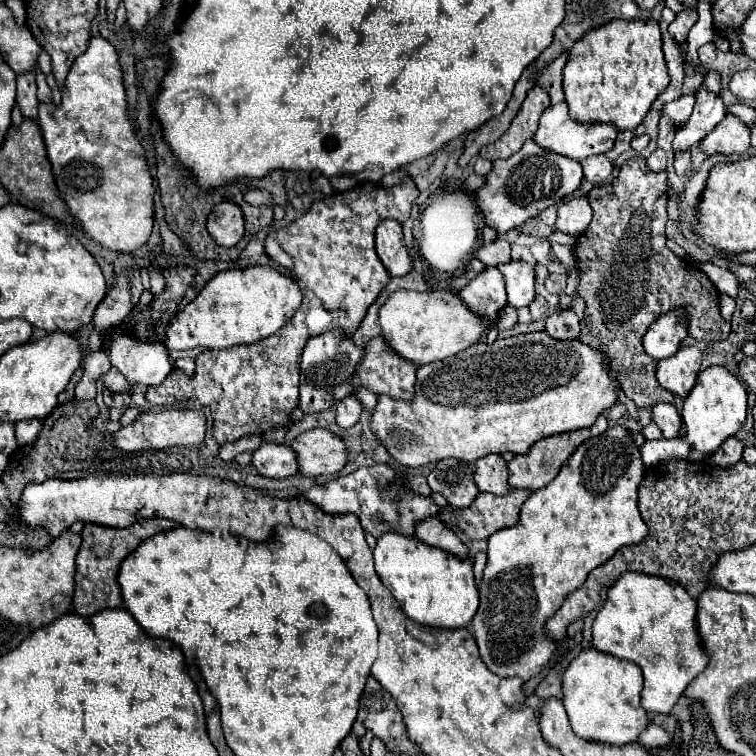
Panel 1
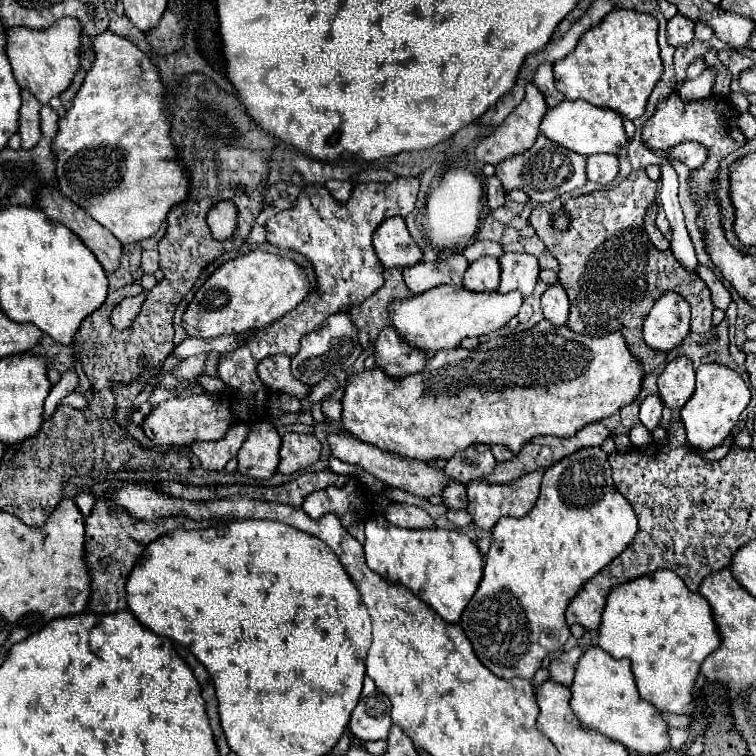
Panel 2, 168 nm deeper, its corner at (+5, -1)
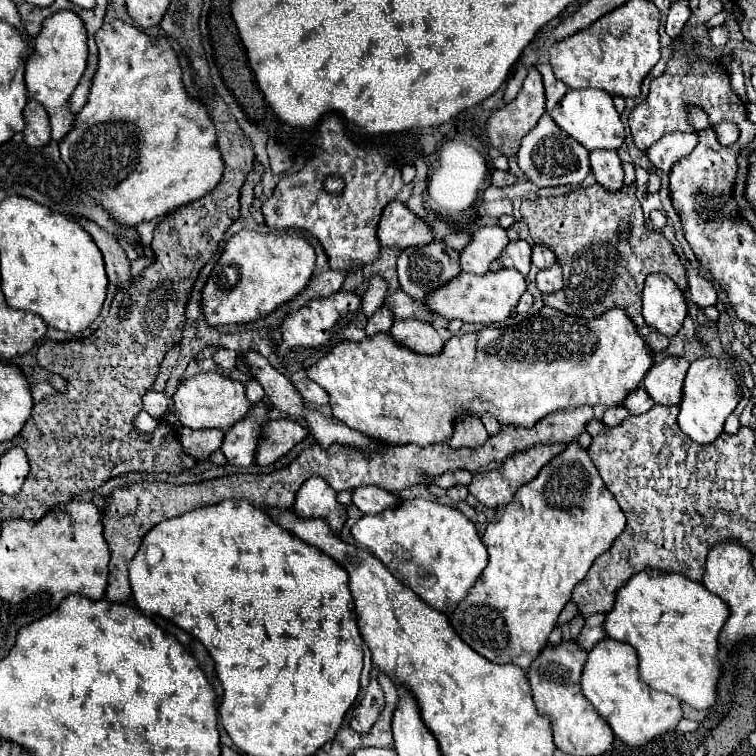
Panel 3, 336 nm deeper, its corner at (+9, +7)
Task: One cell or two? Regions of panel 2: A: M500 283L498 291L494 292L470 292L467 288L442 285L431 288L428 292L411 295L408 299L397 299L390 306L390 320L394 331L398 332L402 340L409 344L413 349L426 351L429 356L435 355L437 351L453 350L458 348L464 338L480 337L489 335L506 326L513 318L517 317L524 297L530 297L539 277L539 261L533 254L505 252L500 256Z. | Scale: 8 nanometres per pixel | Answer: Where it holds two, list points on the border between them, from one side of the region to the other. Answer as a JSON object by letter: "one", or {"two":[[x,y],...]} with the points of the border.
{"A":{"two":[[497,291],[504,293],[518,290],[524,296]]}}

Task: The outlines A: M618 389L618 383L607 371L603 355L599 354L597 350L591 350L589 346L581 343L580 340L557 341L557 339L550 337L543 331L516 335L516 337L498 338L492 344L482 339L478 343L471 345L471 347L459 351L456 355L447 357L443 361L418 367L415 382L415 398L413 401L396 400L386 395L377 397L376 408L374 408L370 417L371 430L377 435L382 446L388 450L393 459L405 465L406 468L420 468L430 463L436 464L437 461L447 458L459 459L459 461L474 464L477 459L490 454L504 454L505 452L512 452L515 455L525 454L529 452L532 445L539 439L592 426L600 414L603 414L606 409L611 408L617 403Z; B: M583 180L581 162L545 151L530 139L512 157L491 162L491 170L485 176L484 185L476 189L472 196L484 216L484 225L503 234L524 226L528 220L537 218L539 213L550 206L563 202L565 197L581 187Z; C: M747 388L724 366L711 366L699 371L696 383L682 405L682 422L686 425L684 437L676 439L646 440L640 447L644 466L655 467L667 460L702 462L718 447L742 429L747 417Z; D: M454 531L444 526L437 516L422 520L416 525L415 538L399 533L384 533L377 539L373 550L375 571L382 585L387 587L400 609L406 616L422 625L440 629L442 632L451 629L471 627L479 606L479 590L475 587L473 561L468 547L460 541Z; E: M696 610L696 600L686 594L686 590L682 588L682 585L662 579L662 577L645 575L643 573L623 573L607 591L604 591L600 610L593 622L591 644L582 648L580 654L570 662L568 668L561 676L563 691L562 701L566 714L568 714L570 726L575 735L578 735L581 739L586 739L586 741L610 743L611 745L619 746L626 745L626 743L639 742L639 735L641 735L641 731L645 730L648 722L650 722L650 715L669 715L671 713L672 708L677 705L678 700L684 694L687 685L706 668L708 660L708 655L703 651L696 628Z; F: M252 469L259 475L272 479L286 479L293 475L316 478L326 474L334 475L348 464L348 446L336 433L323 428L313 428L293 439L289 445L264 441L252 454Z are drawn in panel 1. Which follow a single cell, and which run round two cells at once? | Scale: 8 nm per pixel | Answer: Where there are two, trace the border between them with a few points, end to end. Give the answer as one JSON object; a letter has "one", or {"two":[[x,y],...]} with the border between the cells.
{"A":"one","B":"one","C":"one","D":{"two":[[415,538],[442,548],[461,559],[471,559]]},"E":{"two":[[588,646],[623,660],[631,661],[639,668],[642,676],[640,704],[650,714]]},"F":{"two":[[288,445],[295,453],[299,473]]}}

